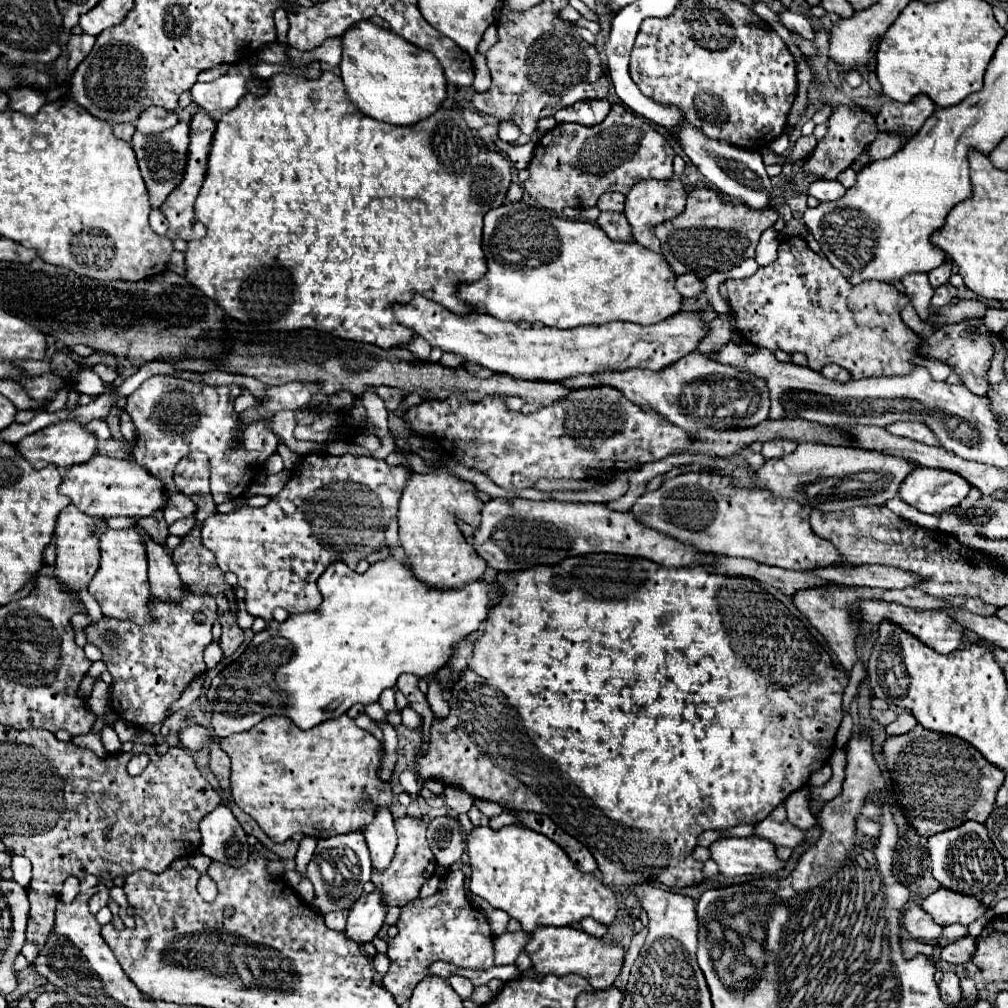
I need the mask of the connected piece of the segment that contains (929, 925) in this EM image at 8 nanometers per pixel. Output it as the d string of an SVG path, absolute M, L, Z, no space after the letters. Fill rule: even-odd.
M913 905L903 913L901 925L911 937L921 941L935 941L943 931L941 925L933 925L933 921L929 921L929 913L925 913L919 905Z

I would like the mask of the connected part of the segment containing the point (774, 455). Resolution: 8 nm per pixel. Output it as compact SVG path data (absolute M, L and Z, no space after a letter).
M769 441L769 443L763 445L761 455L765 459L779 459L779 457L793 453L795 447L797 447L797 443L791 443L791 441Z

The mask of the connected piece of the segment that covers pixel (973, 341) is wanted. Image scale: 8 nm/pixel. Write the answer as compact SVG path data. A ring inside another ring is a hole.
M965 319L957 325L939 327L933 335L929 335L921 341L921 353L927 359L935 359L935 361L941 361L941 363L953 367L953 373L961 377L963 385L971 393L975 393L979 397L987 395L987 389L989 389L987 369L993 359L993 347L989 343L989 331L979 319Z

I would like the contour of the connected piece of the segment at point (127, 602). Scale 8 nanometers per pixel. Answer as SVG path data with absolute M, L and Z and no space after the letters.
M108 528L100 537L100 553L100 566L95 577L89 583L89 593L101 605L103 615L113 617L113 619L123 619L123 621L129 619L137 625L147 625L149 621L153 621L151 613L149 613L151 593L149 593L149 585L147 585L147 549L145 549L143 537L130 529L114 530Z

